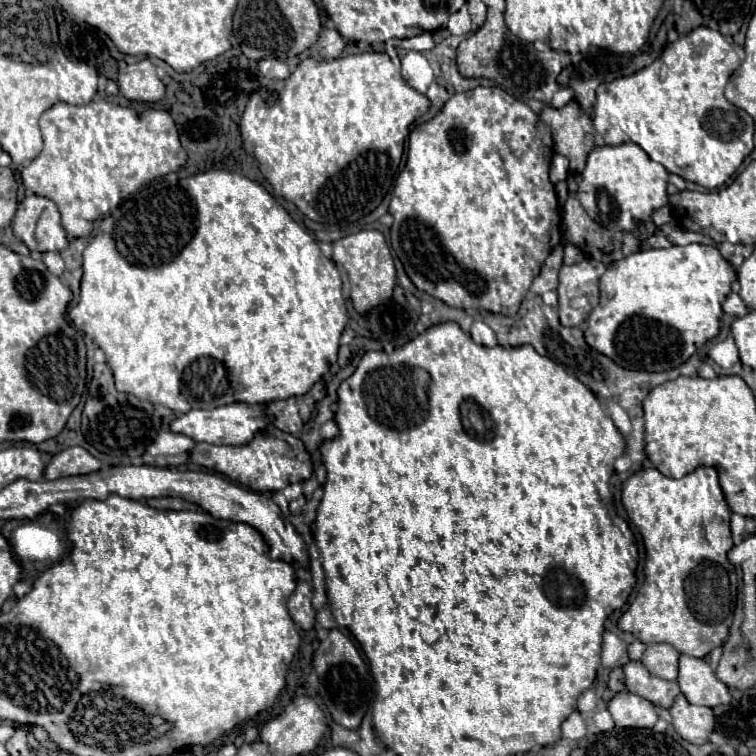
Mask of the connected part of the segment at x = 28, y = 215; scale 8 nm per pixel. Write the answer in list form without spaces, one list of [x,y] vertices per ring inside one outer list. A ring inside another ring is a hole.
[[[26,196],[14,214],[12,230],[28,250],[62,252],[68,248],[68,238],[60,226],[60,212],[50,198]]]

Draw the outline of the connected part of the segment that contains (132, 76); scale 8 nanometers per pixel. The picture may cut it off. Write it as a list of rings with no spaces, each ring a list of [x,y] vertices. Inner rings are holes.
[[[148,58],[120,70],[118,86],[128,100],[138,102],[158,102],[166,92],[162,80],[156,76],[154,64]]]

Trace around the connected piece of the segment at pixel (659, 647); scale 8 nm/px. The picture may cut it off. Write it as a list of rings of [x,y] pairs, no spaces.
[[[650,644],[642,656],[642,664],[648,668],[650,674],[664,678],[664,680],[676,680],[678,676],[678,650],[670,644]]]

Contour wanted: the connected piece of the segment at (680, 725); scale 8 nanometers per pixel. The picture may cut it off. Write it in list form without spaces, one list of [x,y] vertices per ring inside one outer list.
[[[682,694],[676,696],[670,706],[674,730],[688,742],[700,744],[708,742],[710,732],[714,730],[714,712],[708,706],[694,706]]]

